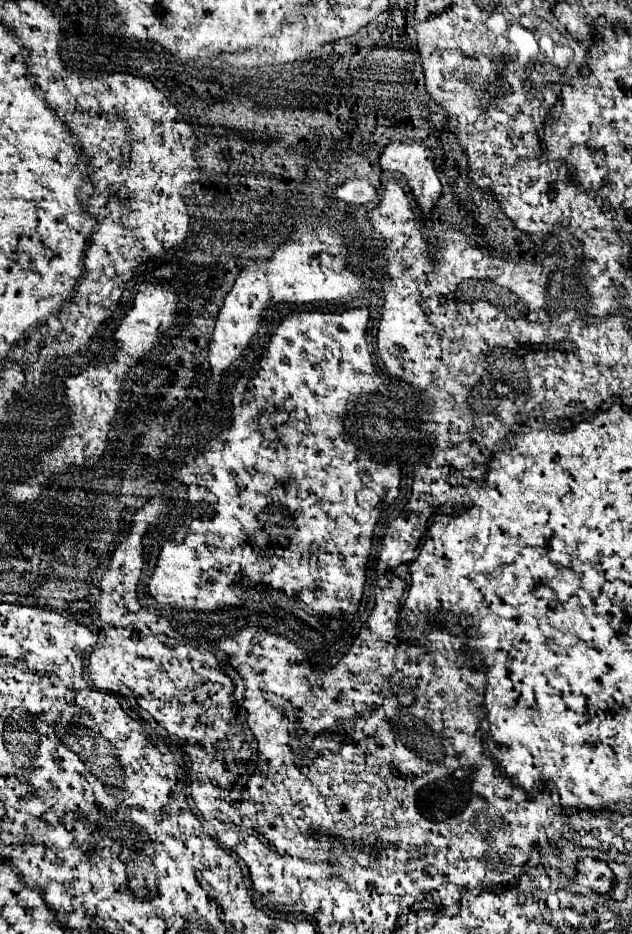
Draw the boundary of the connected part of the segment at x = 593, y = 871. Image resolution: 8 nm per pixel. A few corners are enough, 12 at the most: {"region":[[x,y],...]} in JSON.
{"region":[[602,859],[576,863],[578,883],[594,893],[610,893],[614,873]]}

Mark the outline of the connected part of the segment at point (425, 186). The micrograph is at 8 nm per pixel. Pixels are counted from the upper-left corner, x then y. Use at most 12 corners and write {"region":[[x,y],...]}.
{"region":[[390,143],[384,173],[402,173],[424,217],[442,187],[426,143]]}

